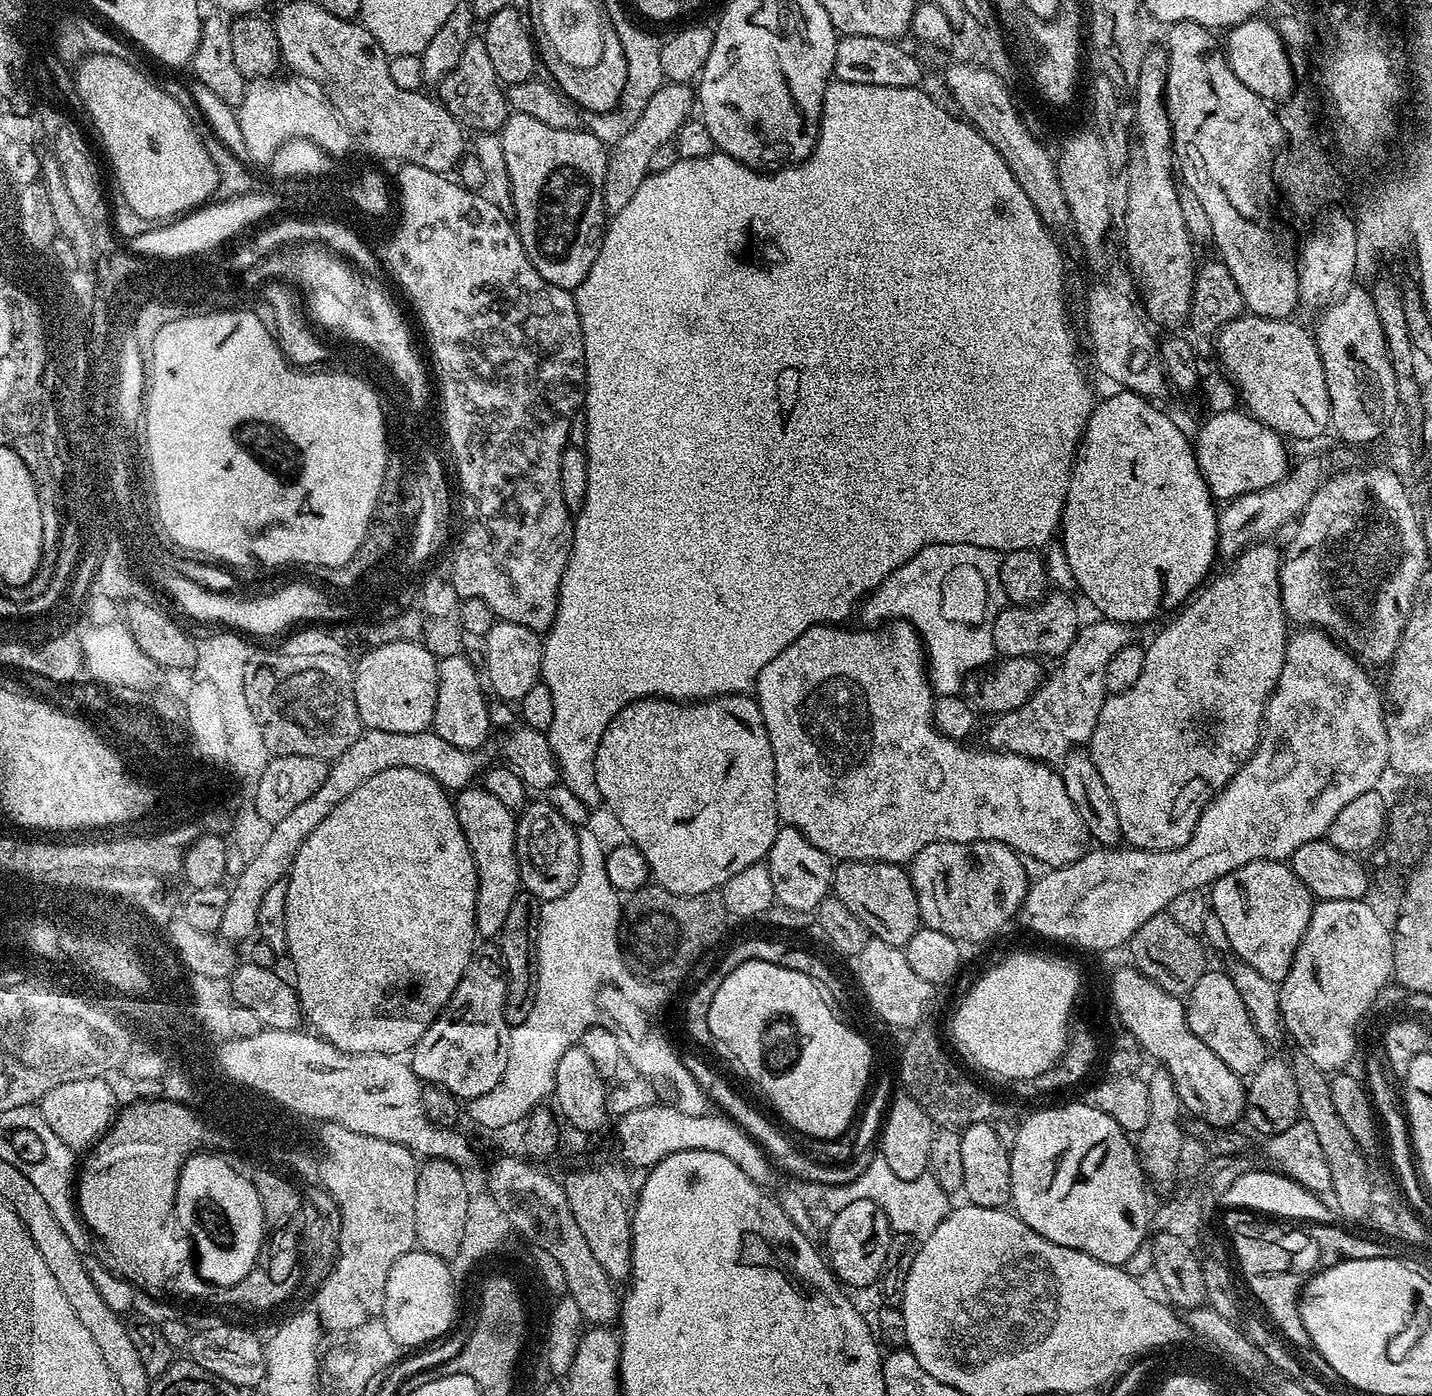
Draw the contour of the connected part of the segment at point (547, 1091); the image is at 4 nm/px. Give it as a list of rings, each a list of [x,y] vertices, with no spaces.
[[[584,826],[576,833],[578,838],[578,858],[580,869],[578,878],[562,898],[543,901],[538,908],[538,919],[534,928],[534,955],[536,958],[536,993],[534,1006],[530,1006],[530,1014],[526,1022],[515,1025],[510,1034],[510,1058],[506,1058],[506,1071],[490,1094],[482,1094],[482,1098],[467,1101],[466,1116],[480,1128],[489,1128],[496,1132],[499,1128],[508,1128],[511,1124],[519,1125],[533,1112],[541,1102],[555,1093],[554,1074],[558,1074],[558,1062],[562,1054],[580,1043],[580,1036],[588,1028],[605,1027],[618,1038],[621,1054],[631,1071],[637,1076],[644,1076],[661,1085],[668,1084],[672,1091],[671,1103],[683,1114],[706,1115],[710,1112],[710,1103],[702,1092],[694,1077],[683,1066],[681,1053],[672,1045],[668,1032],[664,1029],[664,1020],[660,1015],[664,1012],[664,992],[659,983],[643,984],[630,969],[624,965],[620,957],[622,936],[616,931],[622,928],[622,896],[614,886],[610,886],[610,878],[606,874],[606,844]]]

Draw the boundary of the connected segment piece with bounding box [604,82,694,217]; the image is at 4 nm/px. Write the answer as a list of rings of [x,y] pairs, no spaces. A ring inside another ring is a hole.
[[[664,83],[646,102],[646,110],[642,110],[642,118],[634,122],[634,126],[609,151],[606,178],[604,179],[604,211],[609,217],[617,216],[634,198],[638,186],[642,186],[644,179],[650,174],[650,158],[654,149],[662,146],[662,142],[673,139],[676,131],[682,127],[694,112],[694,92],[689,85]]]

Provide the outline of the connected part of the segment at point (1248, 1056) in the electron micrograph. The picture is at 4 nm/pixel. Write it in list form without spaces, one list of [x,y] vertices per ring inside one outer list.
[[[1205,970],[1202,978],[1194,982],[1186,997],[1186,1011],[1188,1013],[1188,1025],[1230,1070],[1241,1078],[1251,1077],[1253,1072],[1262,1066],[1262,1062],[1269,1059],[1270,1048],[1259,1036],[1251,1021],[1250,1014],[1242,997],[1238,994],[1237,987],[1228,976],[1227,971],[1212,972]]]

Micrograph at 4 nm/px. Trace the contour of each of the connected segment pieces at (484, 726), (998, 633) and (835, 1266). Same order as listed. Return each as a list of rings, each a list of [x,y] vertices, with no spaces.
[[[464,654],[450,656],[437,663],[438,694],[431,731],[436,732],[438,738],[446,738],[450,746],[480,750],[485,747],[484,739],[487,738],[488,727],[492,724],[491,718],[488,717],[489,697],[486,695],[481,673],[478,668],[476,673],[475,666],[465,656]]]
[[[1056,590],[1031,606],[1005,606],[998,614],[998,618],[994,618],[994,646],[996,652],[1004,658],[1010,656],[1059,658],[1074,642],[1080,629],[1075,599],[1069,593]]]
[[[859,1200],[831,1213],[830,1219],[832,1221],[828,1224],[826,1259],[836,1279],[849,1289],[868,1288],[872,1283],[875,1285],[881,1279],[887,1250],[890,1249],[894,1235],[888,1215],[874,1202]]]

